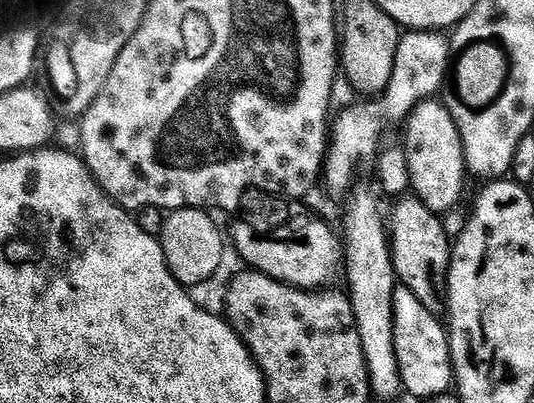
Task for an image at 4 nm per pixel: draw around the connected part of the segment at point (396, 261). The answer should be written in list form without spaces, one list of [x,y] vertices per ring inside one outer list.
[[[405,193],[391,203],[393,205],[386,217],[386,227],[389,231],[392,266],[403,286],[410,288],[424,305],[433,306],[434,297],[428,293],[428,282],[437,273],[443,274],[447,270],[450,256],[449,240],[442,231],[437,212],[418,195]]]

